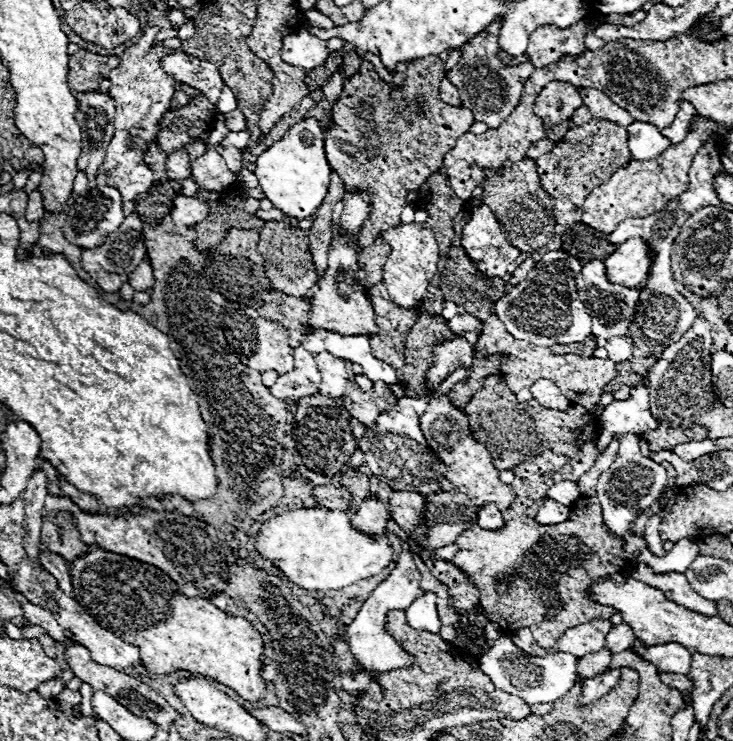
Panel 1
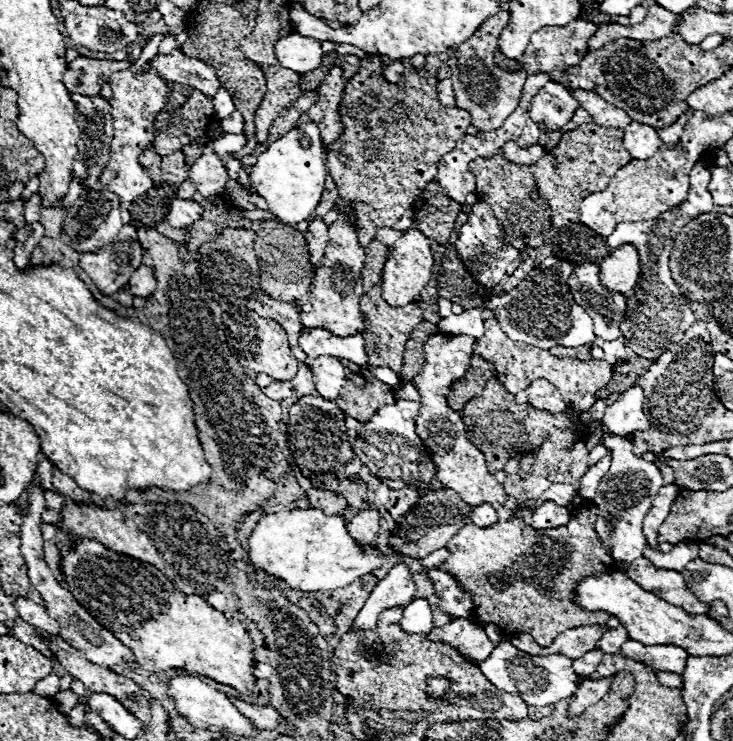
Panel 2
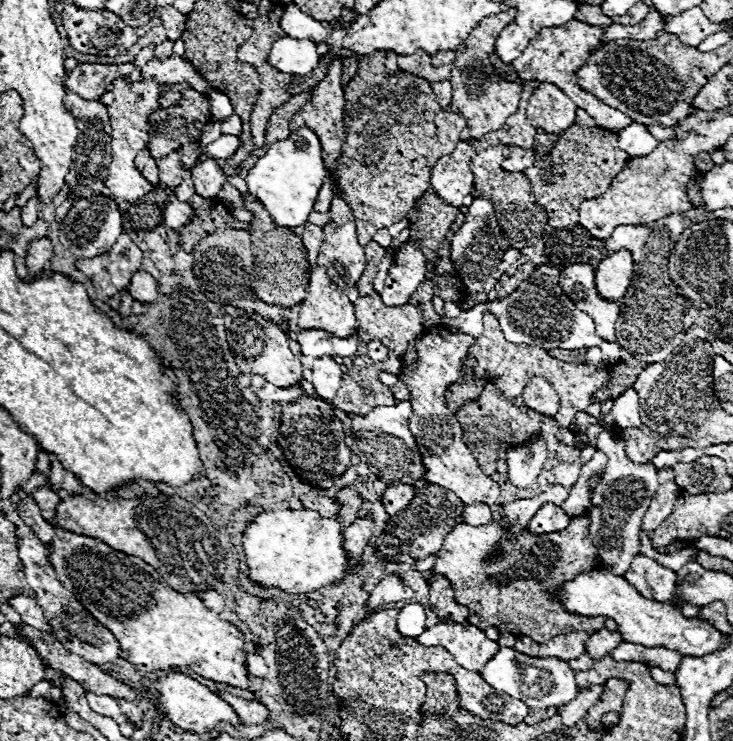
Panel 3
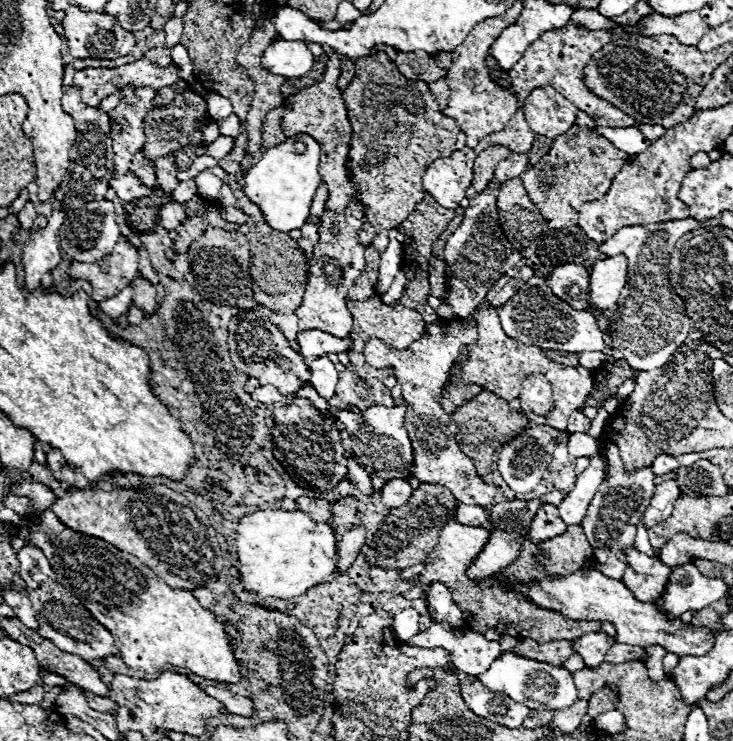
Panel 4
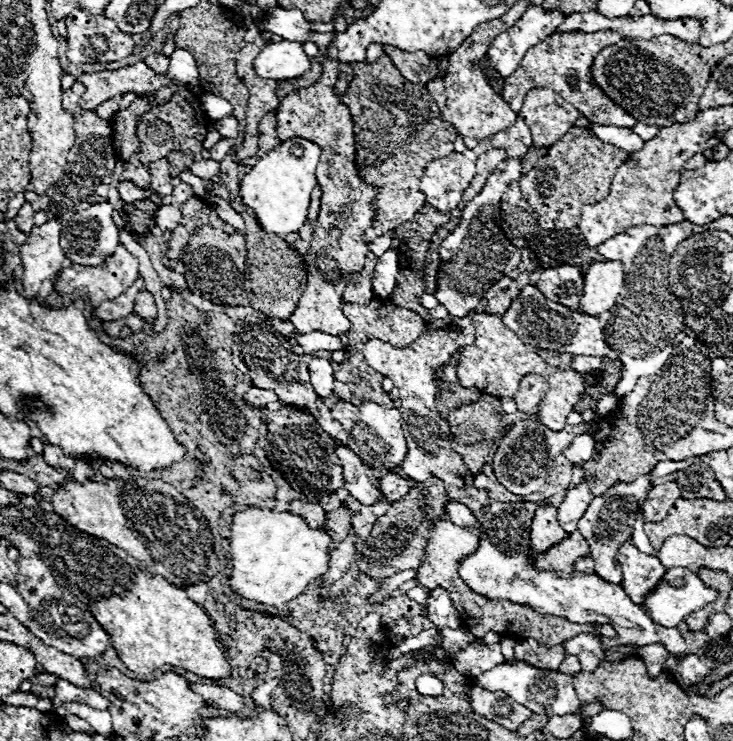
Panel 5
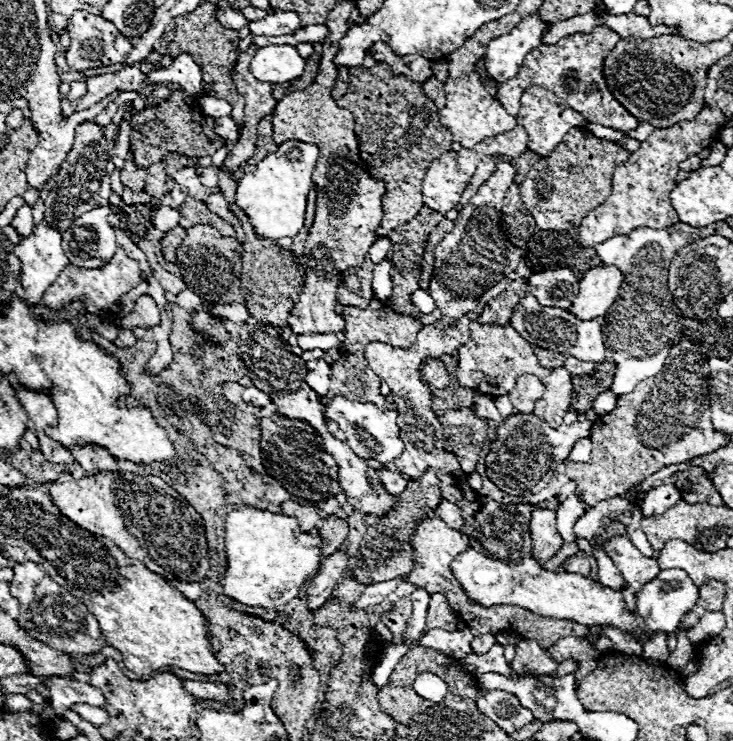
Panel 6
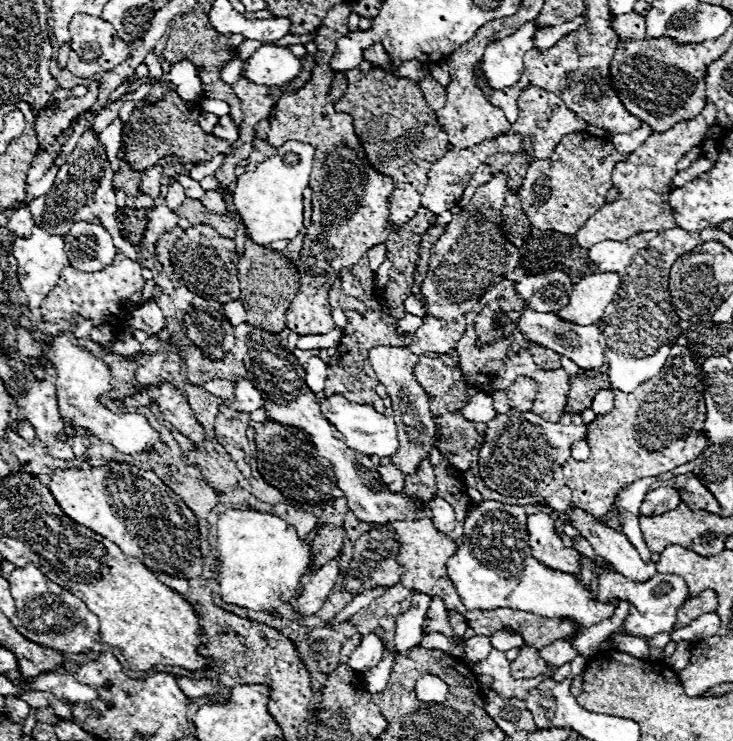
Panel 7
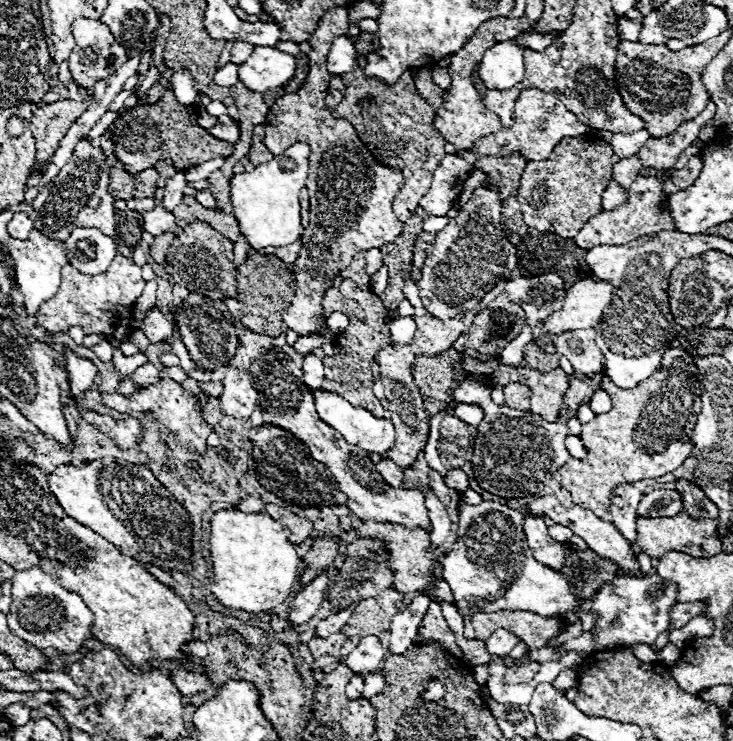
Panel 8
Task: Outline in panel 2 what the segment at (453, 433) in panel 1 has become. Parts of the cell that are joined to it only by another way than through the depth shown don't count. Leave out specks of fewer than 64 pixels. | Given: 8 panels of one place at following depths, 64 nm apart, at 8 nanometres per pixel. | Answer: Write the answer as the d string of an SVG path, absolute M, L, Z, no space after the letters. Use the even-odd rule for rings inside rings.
M436 334L430 336L424 344L426 352L426 366L422 372L414 378L414 386L420 394L422 410L416 416L416 432L420 434L424 446L428 448L428 454L432 456L434 464L438 466L438 480L444 482L448 488L456 490L468 504L476 506L482 502L490 504L504 504L508 494L504 492L504 486L496 482L494 474L488 472L484 454L466 438L466 426L462 422L462 416L448 406L446 394L452 380L462 378L466 370L470 368L472 358L472 346L476 338L472 336L452 336L452 334Z

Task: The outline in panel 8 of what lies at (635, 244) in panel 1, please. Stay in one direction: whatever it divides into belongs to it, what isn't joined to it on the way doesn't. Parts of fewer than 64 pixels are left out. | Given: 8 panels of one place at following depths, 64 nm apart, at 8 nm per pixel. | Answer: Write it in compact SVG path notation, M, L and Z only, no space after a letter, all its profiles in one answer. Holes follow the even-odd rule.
M586 278L576 282L564 298L564 306L548 316L548 330L572 330L572 328L592 328L600 322L602 310L610 304L614 296L612 282L602 282L596 278Z

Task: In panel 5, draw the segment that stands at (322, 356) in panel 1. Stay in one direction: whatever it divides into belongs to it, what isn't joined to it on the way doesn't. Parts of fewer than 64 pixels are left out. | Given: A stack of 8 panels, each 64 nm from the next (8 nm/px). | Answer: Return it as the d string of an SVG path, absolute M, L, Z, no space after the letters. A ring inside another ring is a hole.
M312 358L308 362L308 370L310 370L310 384L314 386L314 392L320 398L332 396L332 388L334 388L332 364L326 358Z

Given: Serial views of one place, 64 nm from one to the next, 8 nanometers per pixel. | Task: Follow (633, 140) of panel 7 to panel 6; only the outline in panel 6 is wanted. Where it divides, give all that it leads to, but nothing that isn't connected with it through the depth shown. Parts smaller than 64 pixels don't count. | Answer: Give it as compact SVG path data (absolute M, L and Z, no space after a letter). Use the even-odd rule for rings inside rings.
M640 122L632 132L628 132L632 138L636 138L636 140L640 140L640 142L644 142L652 132L654 132L656 128L652 126L652 124L648 124L648 122Z

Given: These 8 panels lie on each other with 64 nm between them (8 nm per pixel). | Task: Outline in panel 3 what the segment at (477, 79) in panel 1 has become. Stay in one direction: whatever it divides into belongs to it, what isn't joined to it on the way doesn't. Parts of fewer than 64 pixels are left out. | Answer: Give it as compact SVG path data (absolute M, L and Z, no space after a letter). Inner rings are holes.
M512 8L502 14L484 18L474 28L474 32L460 44L460 48L456 48L454 70L450 76L454 92L452 92L452 106L448 106L448 110L460 112L466 116L468 128L470 128L470 138L474 138L474 140L492 130L500 130L504 126L506 118L516 112L518 102L520 102L520 92L522 92L520 78L506 80L502 76L496 76L494 66L490 64L490 54L494 52L494 42L496 42L500 30L506 28L506 24L510 20L514 20L514 16L516 16L516 10Z

